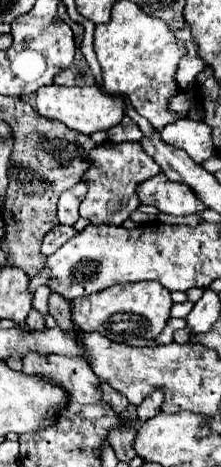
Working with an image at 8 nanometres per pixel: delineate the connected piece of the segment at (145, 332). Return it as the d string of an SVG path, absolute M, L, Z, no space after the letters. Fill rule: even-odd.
M157 281L114 285L102 293L74 299L72 303L72 319L82 331L98 331L100 335L122 343L130 343L136 337L156 339L164 331L172 307L170 291L166 291L166 287L162 287Z

